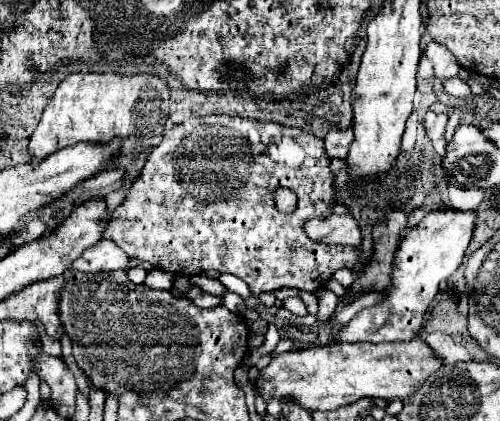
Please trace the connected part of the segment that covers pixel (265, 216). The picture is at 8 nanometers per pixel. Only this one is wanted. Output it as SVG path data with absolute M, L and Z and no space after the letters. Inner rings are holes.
M229 116L191 118L167 132L163 142L151 150L141 174L129 186L125 202L115 210L113 226L105 230L105 238L121 246L129 258L149 262L165 272L191 276L207 270L231 272L249 284L253 296L285 286L315 292L329 282L333 272L341 268L353 270L361 254L359 248L313 242L305 234L305 222L309 218L333 214L335 196L335 172L331 170L331 158L325 152L323 138L275 122ZM281 186L293 188L299 198L291 214L277 210L273 202L273 194Z

